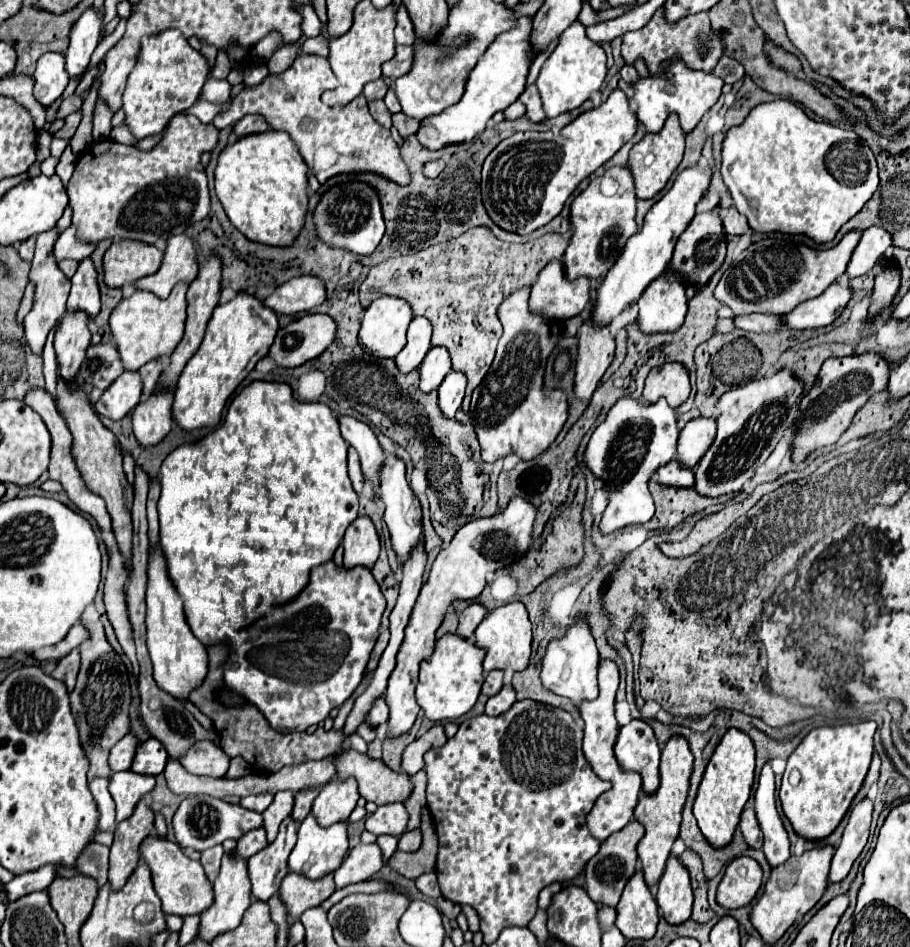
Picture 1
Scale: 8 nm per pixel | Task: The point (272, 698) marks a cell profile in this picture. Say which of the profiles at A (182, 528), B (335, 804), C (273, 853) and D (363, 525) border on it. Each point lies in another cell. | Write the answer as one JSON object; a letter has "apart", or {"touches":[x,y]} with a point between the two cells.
{"A":{"touches":[278,604]},"B":"apart","C":"apart","D":{"touches":[356,566]}}

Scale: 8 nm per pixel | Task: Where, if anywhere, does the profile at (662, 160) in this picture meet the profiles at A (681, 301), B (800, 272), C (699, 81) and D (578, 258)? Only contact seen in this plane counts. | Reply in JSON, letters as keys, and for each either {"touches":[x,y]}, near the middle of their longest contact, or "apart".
{"A":"apart","B":"apart","C":{"touches":[665,121]},"D":{"touches":[633,180]}}

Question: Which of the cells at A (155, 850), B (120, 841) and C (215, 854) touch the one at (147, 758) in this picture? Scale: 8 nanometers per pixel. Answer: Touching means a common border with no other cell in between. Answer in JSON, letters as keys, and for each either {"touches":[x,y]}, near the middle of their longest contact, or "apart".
{"A":"apart","B":"apart","C":"apart"}

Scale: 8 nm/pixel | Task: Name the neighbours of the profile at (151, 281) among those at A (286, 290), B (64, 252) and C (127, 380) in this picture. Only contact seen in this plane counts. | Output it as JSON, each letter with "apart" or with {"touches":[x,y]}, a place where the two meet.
{"A":"apart","B":"apart","C":"apart"}

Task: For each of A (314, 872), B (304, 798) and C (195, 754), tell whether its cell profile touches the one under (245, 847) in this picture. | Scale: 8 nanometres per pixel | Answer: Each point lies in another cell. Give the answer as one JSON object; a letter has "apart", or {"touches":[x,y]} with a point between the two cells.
{"A":"apart","B":"apart","C":"apart"}

